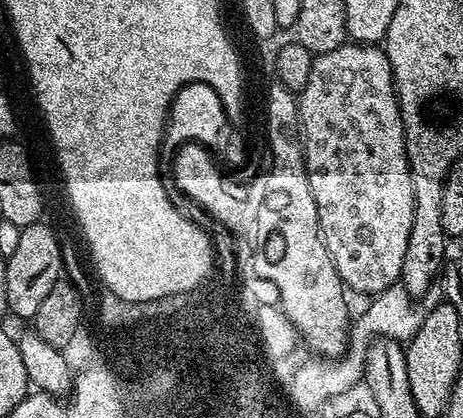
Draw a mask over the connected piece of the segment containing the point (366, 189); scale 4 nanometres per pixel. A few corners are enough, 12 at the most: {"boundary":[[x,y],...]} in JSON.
{"boundary":[[377,43],[316,54],[297,97],[346,290],[398,284],[415,187]]}

